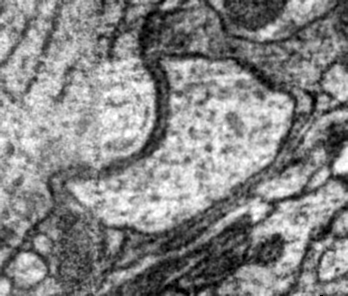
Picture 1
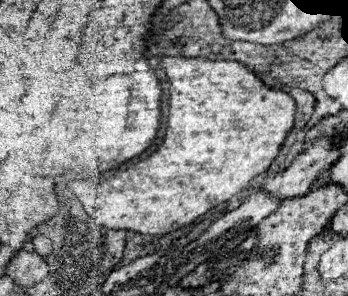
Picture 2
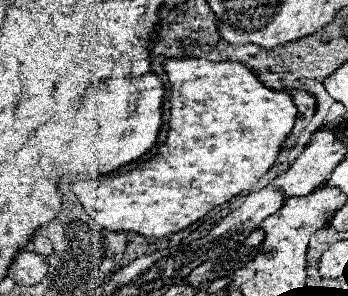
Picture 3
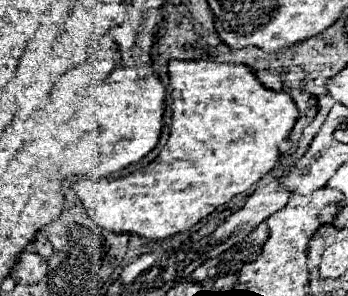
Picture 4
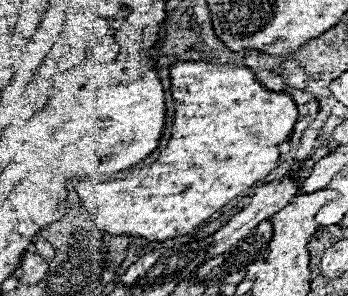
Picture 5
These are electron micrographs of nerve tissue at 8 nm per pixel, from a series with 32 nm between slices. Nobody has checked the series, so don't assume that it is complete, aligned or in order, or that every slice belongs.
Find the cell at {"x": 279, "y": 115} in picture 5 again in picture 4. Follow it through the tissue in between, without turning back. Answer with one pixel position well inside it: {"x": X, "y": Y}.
{"x": 227, "y": 129}

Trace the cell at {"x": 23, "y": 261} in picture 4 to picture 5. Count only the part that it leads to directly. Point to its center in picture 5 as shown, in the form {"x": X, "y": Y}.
{"x": 32, "y": 270}

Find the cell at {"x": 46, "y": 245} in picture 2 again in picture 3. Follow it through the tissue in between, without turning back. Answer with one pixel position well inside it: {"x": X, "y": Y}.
{"x": 43, "y": 247}

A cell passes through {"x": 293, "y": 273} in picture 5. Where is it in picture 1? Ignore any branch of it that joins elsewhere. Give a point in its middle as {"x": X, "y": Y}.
{"x": 277, "y": 245}

